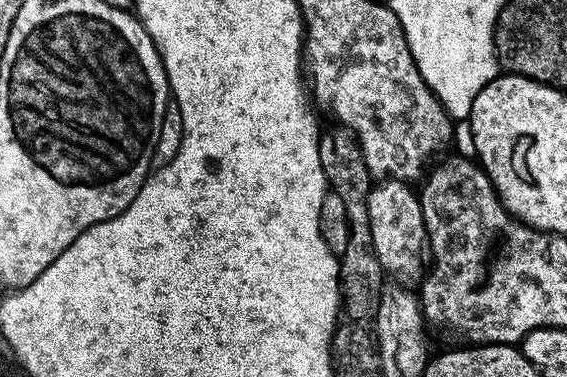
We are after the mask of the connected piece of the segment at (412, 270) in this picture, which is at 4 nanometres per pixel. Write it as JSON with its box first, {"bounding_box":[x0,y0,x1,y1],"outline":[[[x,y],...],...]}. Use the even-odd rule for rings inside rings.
{"bounding_box":[368,177,428,284],"outline":[[[385,177],[377,181],[368,192],[368,211],[370,212],[370,232],[374,236],[374,252],[380,261],[385,275],[392,274],[397,283],[416,284],[426,273],[426,247],[428,245],[428,233],[420,208],[420,200],[415,189],[411,190],[407,181]]]}

